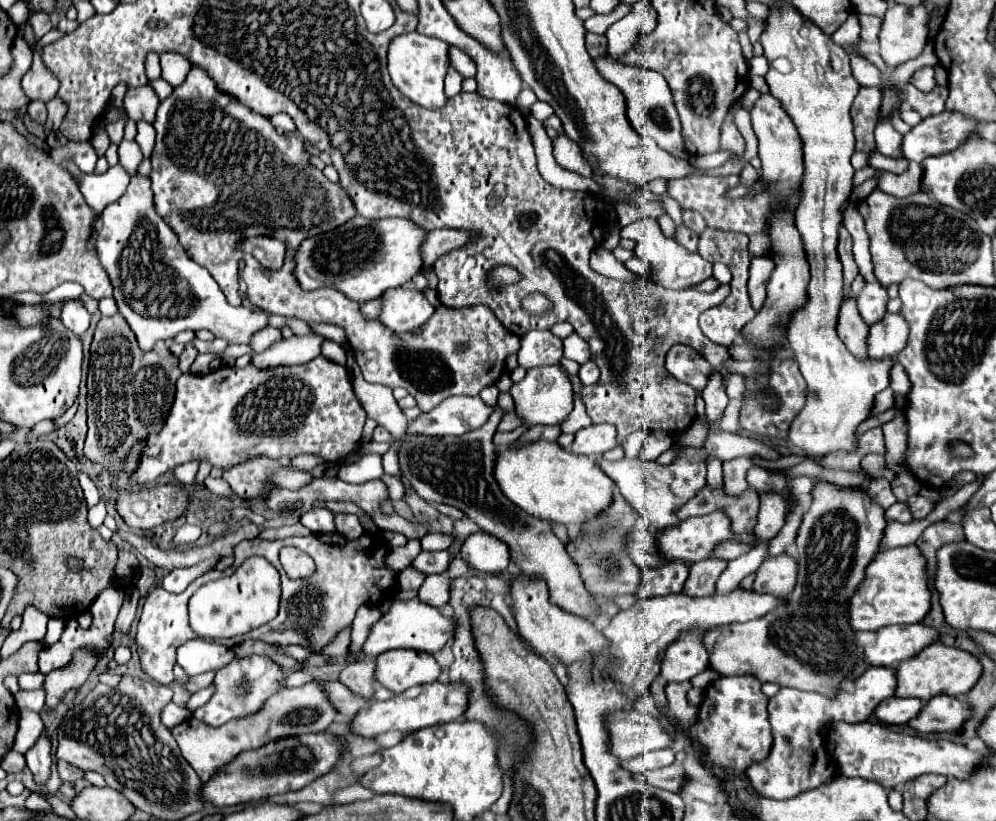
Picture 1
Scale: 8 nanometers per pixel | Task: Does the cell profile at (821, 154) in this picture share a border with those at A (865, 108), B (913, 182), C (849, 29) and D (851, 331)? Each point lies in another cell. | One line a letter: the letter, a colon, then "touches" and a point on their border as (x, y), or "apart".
A: touches (852, 120)
B: touches (852, 178)
C: touches (836, 42)
D: touches (840, 338)

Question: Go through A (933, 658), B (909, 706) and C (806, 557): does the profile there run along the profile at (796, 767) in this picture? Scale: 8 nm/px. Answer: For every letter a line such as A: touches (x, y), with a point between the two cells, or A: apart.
A: touches (896, 682)
B: touches (881, 701)
C: touches (810, 690)

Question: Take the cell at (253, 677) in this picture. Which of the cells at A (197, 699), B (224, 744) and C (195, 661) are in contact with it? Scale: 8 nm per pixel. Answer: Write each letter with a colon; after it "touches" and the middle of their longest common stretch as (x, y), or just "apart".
A: touches (208, 700)
B: touches (239, 717)
C: touches (226, 664)

